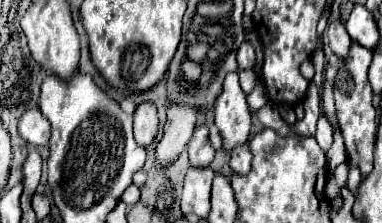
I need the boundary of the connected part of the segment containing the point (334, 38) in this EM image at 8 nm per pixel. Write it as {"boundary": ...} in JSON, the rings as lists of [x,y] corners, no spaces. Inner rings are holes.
{"boundary":[[[331,21],[327,31],[325,31],[325,37],[327,37],[327,43],[331,47],[331,51],[337,55],[337,57],[345,57],[349,53],[349,45],[351,45],[351,37],[345,29],[345,23],[343,21]]]}

